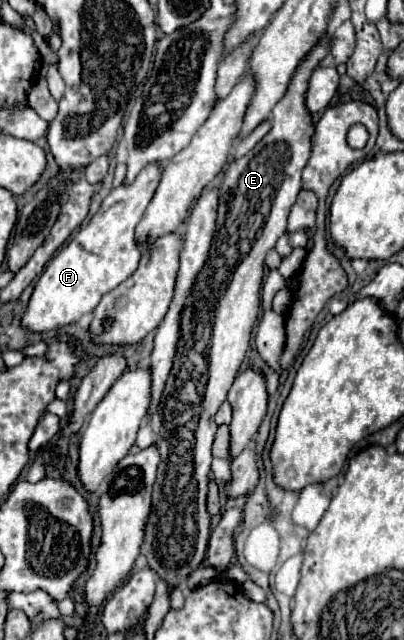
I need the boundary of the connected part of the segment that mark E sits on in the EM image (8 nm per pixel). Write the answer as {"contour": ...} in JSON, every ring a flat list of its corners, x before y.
{"contour":[[322,39,310,55,302,61,298,71,292,77,288,93,278,101,272,111,272,129,268,135,258,141,258,145,240,159,234,159,224,171,224,183,220,187,218,197,218,223,212,239,210,257,204,269,194,283,192,295,188,297,186,309,182,313,182,333,178,341,178,351,174,357,174,367,170,379,166,381,166,389,162,393,162,401,158,405,158,415,162,421,158,449,162,461,158,465,158,477,152,493,152,511,146,525,146,541,142,545,142,555,146,563,158,573,158,577,166,579,172,587,182,583,204,559,210,539,210,515,206,511,206,491,208,491,208,473,212,463,212,441,216,433,214,413,226,401,228,389,238,373,238,367,246,355,252,327,256,323,256,315,260,309,260,287,264,279,264,257,270,249,274,249,278,237,286,231,288,213,302,189,300,175,310,157,310,137,314,133,312,117,304,105,304,93,308,85,310,73,318,67,318,63,328,53,328,41]]}

